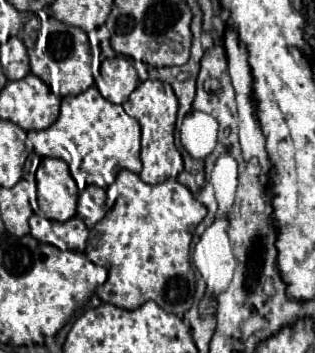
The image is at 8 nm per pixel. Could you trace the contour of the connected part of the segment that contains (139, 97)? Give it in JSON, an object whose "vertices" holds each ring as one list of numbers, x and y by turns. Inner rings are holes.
{"vertices":[[143,81,137,85,137,89,131,93,129,101,129,115,135,117,141,125,141,161,143,171,139,177,149,183,161,183,167,179,175,179,183,171,183,157,175,147,175,121,177,121,177,109,179,101,171,89,169,83,163,81]]}

